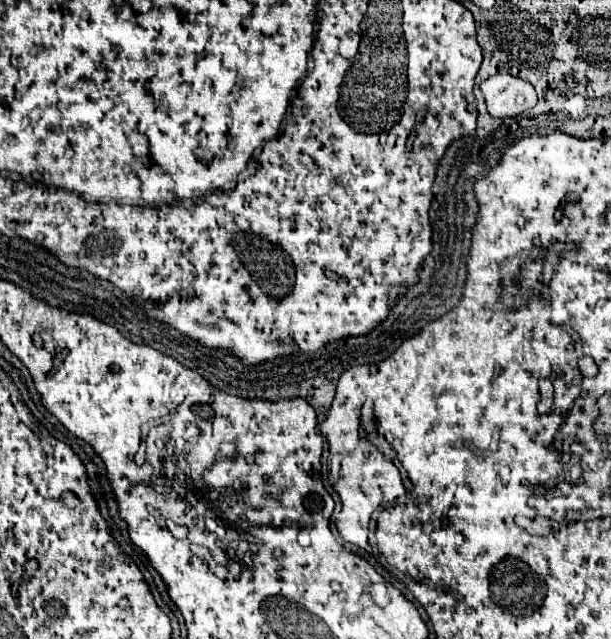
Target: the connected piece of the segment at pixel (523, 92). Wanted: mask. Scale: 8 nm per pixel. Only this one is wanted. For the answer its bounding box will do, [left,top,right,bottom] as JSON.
[480,74,536,118]

